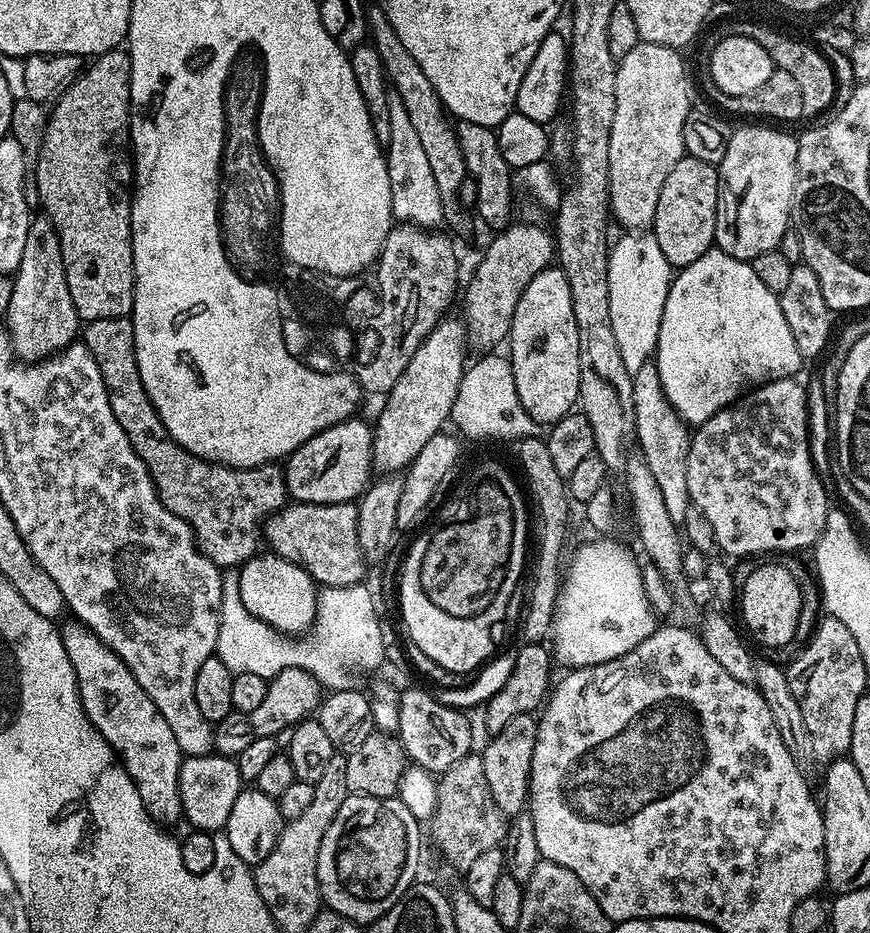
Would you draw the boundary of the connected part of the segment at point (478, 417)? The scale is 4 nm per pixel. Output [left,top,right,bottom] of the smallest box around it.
[451,354,530,442]

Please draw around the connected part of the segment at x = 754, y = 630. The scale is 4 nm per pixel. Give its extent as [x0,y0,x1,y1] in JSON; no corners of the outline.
[738,563,802,648]

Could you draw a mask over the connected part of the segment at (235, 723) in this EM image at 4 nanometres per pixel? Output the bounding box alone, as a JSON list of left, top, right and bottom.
[212,668,322,757]

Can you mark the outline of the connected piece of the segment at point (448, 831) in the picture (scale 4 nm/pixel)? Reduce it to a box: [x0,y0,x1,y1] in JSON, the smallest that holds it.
[430,754,506,870]

